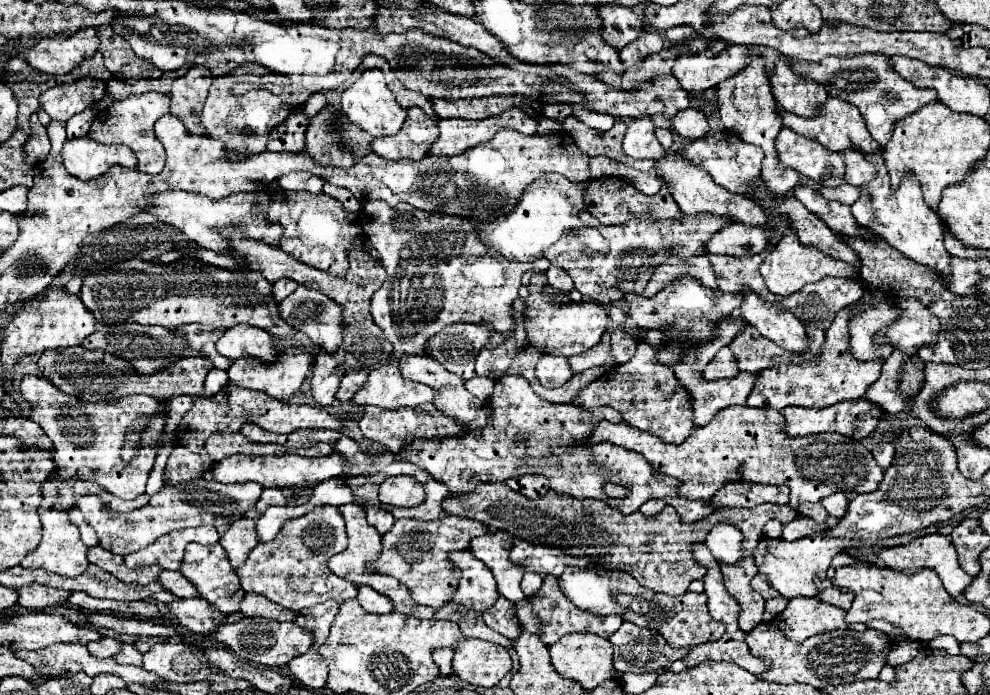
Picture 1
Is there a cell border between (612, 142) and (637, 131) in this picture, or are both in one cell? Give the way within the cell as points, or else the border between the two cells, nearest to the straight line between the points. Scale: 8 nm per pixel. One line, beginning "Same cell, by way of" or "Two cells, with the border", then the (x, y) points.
Two cells, with the border (628, 122), (627, 132), (622, 142), (622, 148), (624, 149), (624, 152), (628, 156), (631, 156), (635, 159), (648, 159), (654, 161)

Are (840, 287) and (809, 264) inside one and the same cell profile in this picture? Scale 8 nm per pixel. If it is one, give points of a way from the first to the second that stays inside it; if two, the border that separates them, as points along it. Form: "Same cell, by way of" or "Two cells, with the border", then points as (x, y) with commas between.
Two cells, with the border (781, 298), (791, 296), (794, 292), (802, 290), (804, 286), (818, 282), (818, 280), (825, 277), (849, 277)

